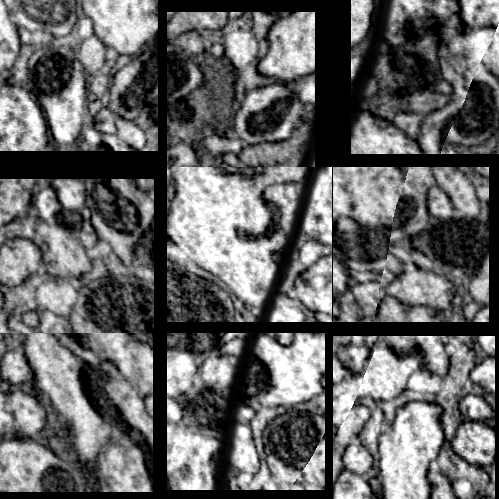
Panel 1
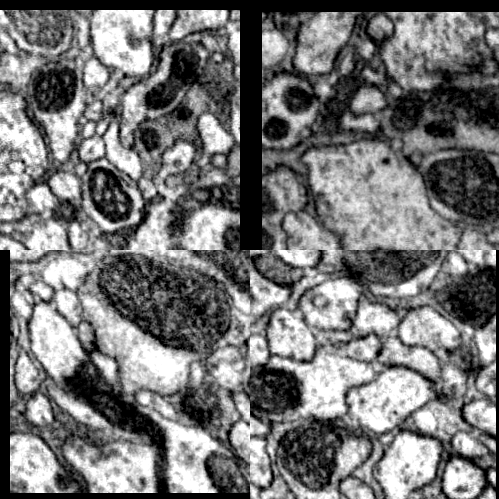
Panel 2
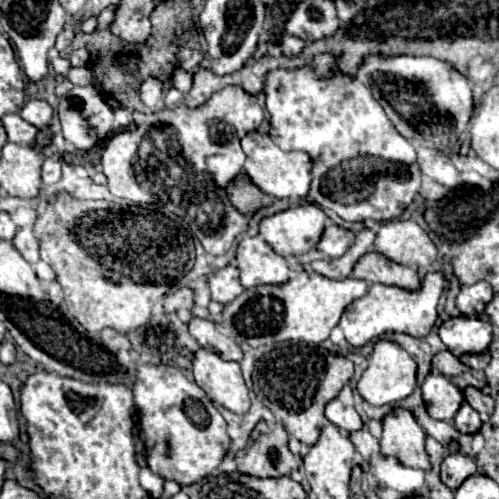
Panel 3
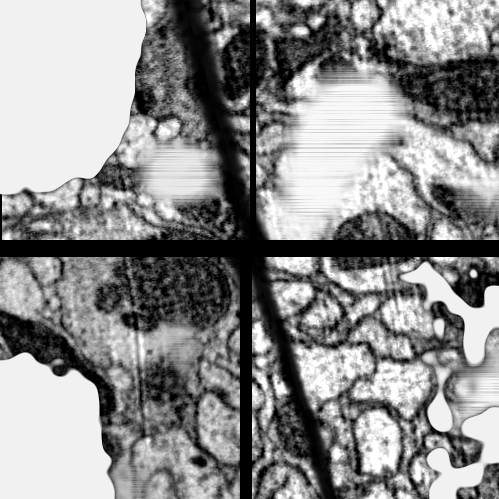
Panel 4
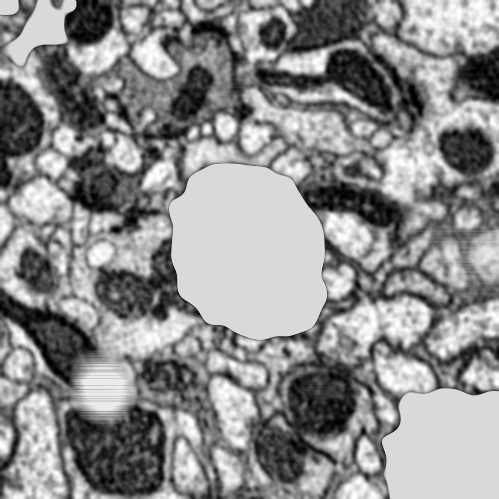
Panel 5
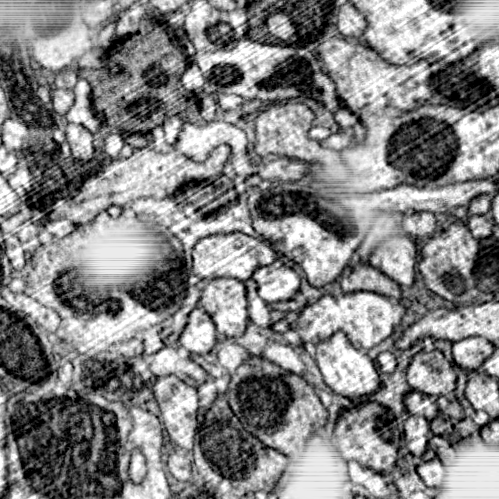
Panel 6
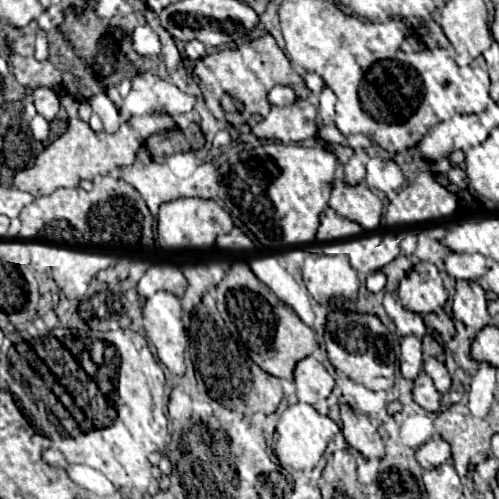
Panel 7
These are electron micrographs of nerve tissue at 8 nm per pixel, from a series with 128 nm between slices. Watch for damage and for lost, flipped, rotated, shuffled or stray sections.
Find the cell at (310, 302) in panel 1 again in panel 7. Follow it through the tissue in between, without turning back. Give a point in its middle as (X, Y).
(191, 225)

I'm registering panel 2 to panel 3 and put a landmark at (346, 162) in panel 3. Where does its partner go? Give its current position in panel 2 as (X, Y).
(390, 246)

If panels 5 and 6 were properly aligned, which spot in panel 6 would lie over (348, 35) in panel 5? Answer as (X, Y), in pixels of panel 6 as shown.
(305, 41)

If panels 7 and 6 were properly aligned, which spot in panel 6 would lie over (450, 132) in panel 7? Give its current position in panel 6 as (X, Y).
(483, 180)

